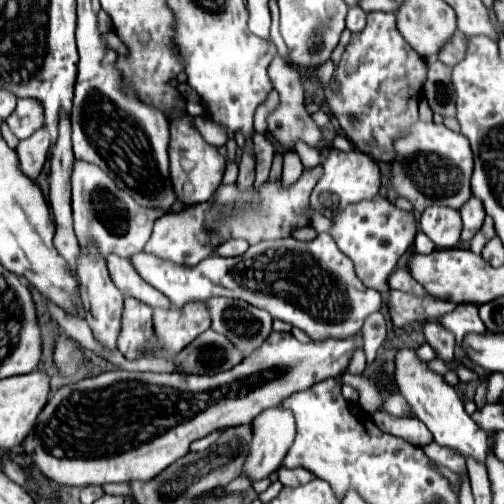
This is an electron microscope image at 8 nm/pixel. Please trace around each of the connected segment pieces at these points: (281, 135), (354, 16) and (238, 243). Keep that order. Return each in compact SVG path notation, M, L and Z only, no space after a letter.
M275 58L269 66L269 78L273 82L273 88L279 92L279 106L269 114L267 118L267 134L269 138L275 142L275 148L279 154L287 154L287 152L295 152L297 142L307 144L309 148L319 150L321 146L321 128L315 124L313 116L307 112L305 108L305 100L303 94L299 92L299 76L295 76L295 72L291 72L291 68L287 68L287 64L283 64L283 58Z
M353 6L349 8L349 14L347 14L347 28L351 32L361 32L365 28L365 12L359 8L359 6Z
M231 238L231 240L223 242L223 244L217 248L217 254L219 254L219 256L225 256L225 258L229 258L229 256L241 256L247 248L249 248L249 244L247 244L245 240L235 240L235 238Z

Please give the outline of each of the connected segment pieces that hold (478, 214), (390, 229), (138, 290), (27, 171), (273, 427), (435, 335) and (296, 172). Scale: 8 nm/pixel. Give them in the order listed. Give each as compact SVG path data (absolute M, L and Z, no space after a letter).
M473 196L459 208L459 212L461 212L461 218L463 218L461 242L469 242L471 236L475 236L475 232L479 232L483 218L485 218L485 210L483 210L483 204Z
M373 196L369 200L361 200L345 206L337 216L331 218L333 226L329 230L331 238L339 246L339 250L351 258L355 264L357 276L369 288L379 290L381 294L389 294L387 278L395 270L399 258L409 250L415 238L415 216L413 212L403 212L395 208L385 196Z
M115 256L115 260L107 260L107 268L109 268L109 276L113 284L119 288L119 292L125 298L141 300L143 304L149 304L151 308L163 308L163 310L171 308L167 296L151 288L151 284L139 280L139 274L135 272L135 268L131 268L131 262L127 258Z
M43 128L39 132L35 132L35 136L29 136L27 140L19 142L19 146L17 146L19 168L29 180L35 180L39 176L39 172L45 164L45 158L47 158L47 150L49 150L49 140L47 140L47 132L43 132Z
M277 406L261 412L251 426L253 440L247 460L241 468L241 476L257 482L281 468L287 448L295 438L295 420L291 412L283 412L283 408Z
M427 322L423 332L425 332L427 344L435 350L437 358L443 360L445 364L449 364L453 360L453 348L455 348L455 340L453 340L451 332L443 332L443 328L439 328L439 324L435 324L435 322Z
M287 156L287 160L283 162L283 188L289 188L293 186L303 174L303 164L299 160L299 156Z

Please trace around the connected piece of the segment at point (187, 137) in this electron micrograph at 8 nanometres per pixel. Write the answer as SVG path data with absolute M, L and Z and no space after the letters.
M191 116L177 118L171 122L171 142L169 142L171 180L175 184L175 192L181 202L199 204L199 202L207 202L217 190L217 186L221 184L225 172L225 158L217 152L215 146L207 144L189 122Z

